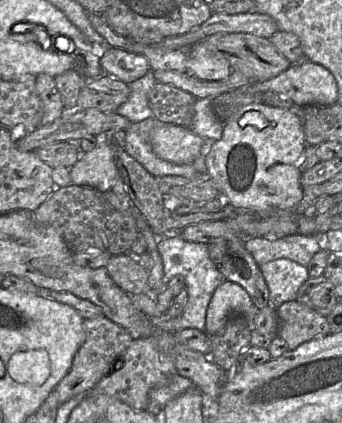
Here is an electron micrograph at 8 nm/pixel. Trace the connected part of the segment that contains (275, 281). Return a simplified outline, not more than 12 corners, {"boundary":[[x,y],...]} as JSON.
{"boundary":[[280,258],[259,265],[268,306],[296,300],[306,266]]}

